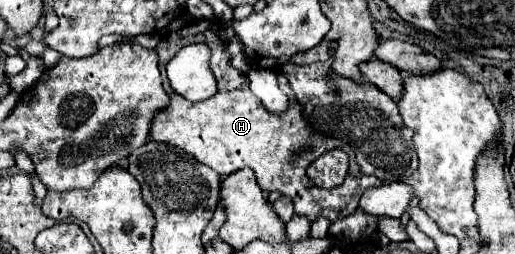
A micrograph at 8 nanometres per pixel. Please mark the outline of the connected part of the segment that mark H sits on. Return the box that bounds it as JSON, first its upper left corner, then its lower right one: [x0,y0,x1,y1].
[151,22,383,222]

